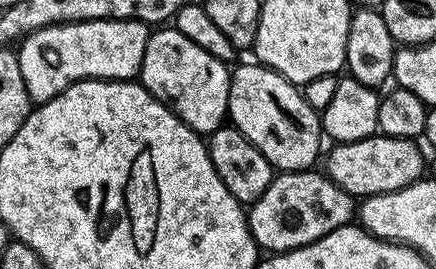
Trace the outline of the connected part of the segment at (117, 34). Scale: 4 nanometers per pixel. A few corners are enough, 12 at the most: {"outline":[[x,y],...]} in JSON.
{"outline":[[87,19],[18,44],[32,104],[82,79],[134,80],[148,24]]}

